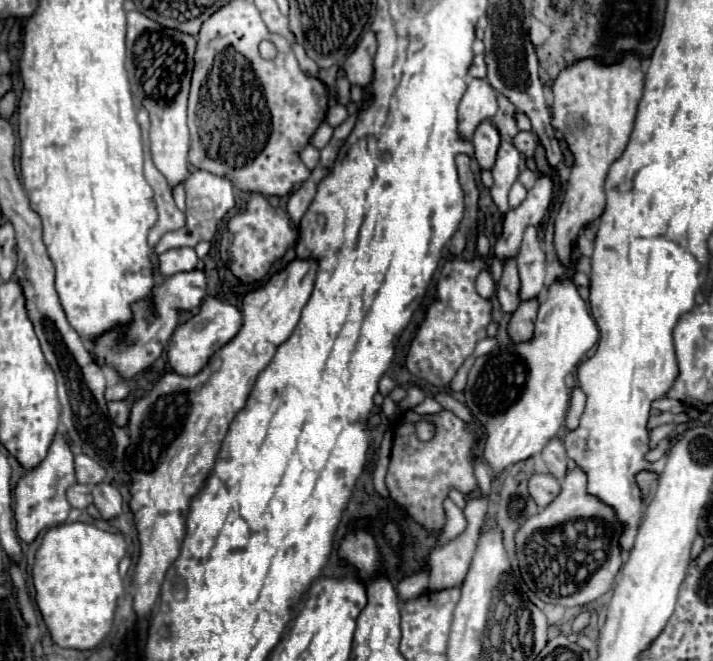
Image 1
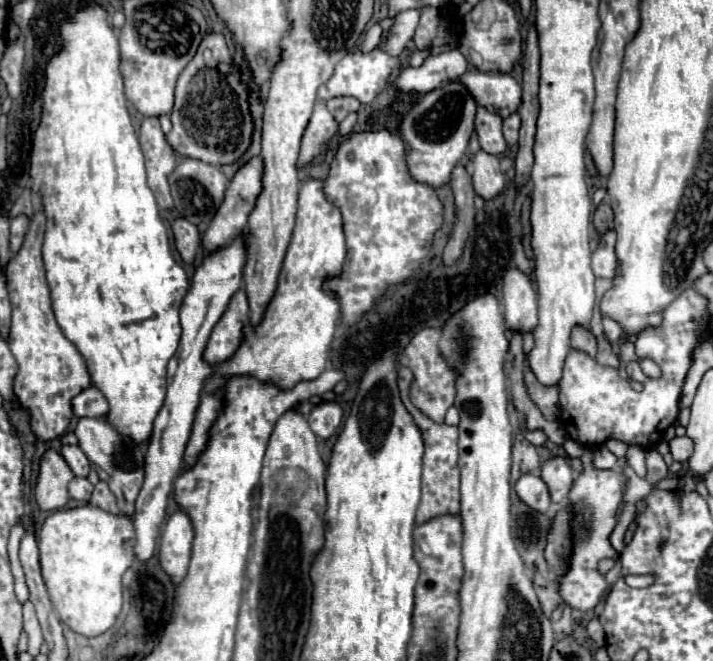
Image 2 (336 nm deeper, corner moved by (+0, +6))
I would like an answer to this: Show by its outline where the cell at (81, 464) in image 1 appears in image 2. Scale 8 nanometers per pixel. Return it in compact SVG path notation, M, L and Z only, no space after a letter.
M63 446L61 454L63 454L65 462L69 464L69 468L73 470L75 476L87 478L89 470L91 470L91 464L89 464L89 458L85 456L85 452L79 446Z

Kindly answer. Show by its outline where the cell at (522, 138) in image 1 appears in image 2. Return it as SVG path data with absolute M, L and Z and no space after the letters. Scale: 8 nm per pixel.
M511 114L511 118L503 120L503 136L505 136L505 140L507 140L509 146L517 144L517 140L519 140L519 128L521 128L519 114Z

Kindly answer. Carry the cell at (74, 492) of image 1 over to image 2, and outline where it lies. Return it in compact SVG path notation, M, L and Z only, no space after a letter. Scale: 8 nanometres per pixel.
M73 478L69 482L69 494L79 502L89 502L91 492L93 492L93 484L87 478Z

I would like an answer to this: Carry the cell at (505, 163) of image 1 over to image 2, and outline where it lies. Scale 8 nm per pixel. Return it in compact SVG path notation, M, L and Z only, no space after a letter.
M477 108L477 118L475 118L475 130L479 136L479 144L483 150L487 150L493 156L501 156L507 150L503 132L501 132L503 120L499 114L491 114L485 108Z

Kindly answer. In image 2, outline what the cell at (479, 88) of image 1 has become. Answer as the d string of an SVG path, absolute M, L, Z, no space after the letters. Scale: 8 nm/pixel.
M449 82L441 88L427 92L403 118L401 134L407 142L409 156L409 172L419 182L427 182L429 186L443 186L451 178L451 170L465 154L469 138L475 130L475 112L477 102L471 92L461 82Z

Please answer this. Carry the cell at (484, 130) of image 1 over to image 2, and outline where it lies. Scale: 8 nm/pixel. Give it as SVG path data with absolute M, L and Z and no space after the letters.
M479 150L473 156L473 186L475 192L489 200L497 196L505 186L505 174L499 168L499 158L487 154L485 150Z

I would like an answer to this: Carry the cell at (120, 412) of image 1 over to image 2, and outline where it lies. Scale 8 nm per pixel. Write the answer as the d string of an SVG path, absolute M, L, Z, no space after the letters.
M91 386L73 398L73 412L79 418L83 418L83 416L105 416L109 412L109 406L107 406L107 400L101 394L101 390Z

